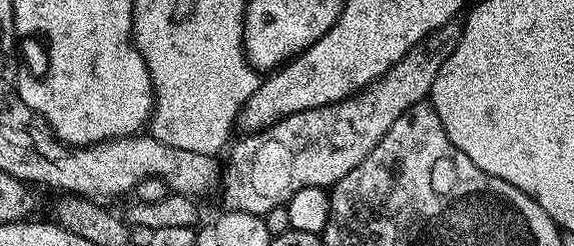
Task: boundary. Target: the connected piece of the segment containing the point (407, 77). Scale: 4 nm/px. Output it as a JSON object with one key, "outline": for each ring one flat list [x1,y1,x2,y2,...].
{"outline":[[451,22,440,26,432,35,425,36,419,44,412,46,412,50,408,50,408,54,400,58,400,62,396,62,392,70,385,72,378,80,373,80,365,90,355,92,339,104,329,104,323,108,285,116,260,132,243,135,243,140,229,149,230,157,227,158,226,164,224,160,224,167,220,172,220,192,222,190,222,200,227,204,225,207,231,212,247,212,265,217,266,212,272,211,273,208,281,209,289,204,292,197,300,194,300,190,333,188,336,182,340,182,340,178,344,178,344,174,356,170,356,166,360,166,360,162,368,158,376,142,380,142,380,138,384,138,384,134,392,130,392,122,396,122,400,114,423,103,429,97,432,82,436,82,436,74,440,74,440,66,444,66,444,62,452,58,461,37,461,23]]}

